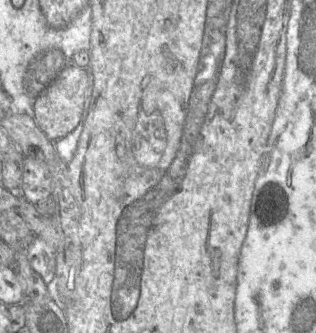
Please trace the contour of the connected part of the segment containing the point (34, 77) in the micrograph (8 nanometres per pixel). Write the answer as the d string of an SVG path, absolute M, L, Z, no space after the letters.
M51 49L39 55L27 69L26 91L36 98L67 64L63 52L59 49Z

